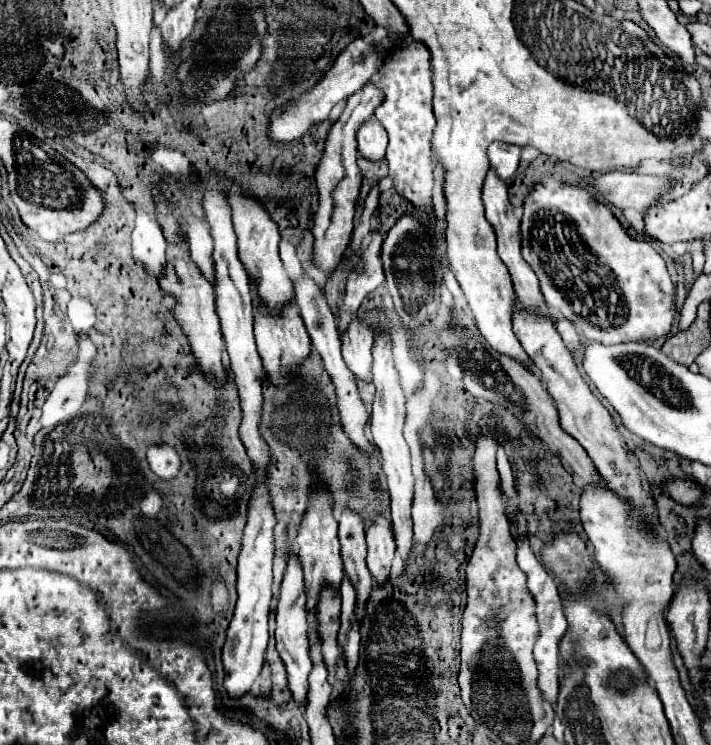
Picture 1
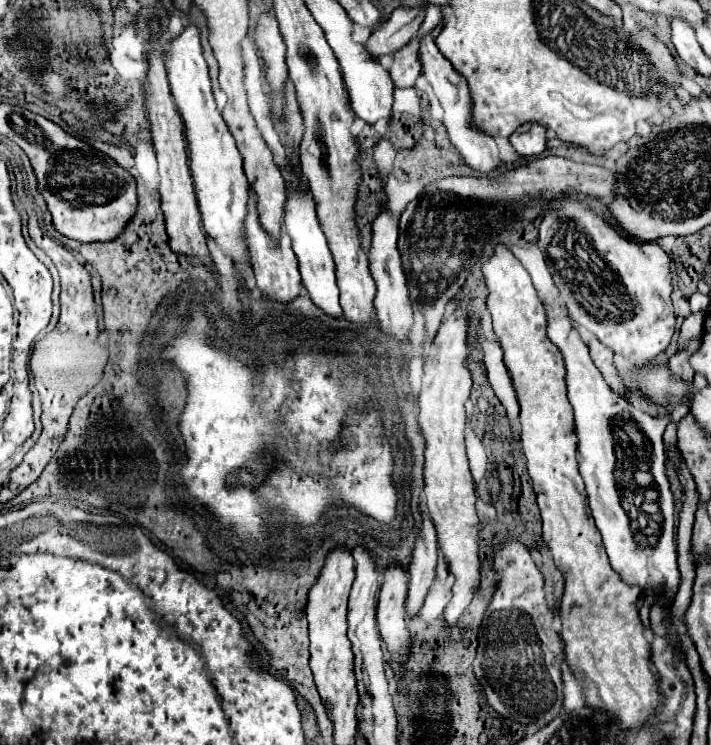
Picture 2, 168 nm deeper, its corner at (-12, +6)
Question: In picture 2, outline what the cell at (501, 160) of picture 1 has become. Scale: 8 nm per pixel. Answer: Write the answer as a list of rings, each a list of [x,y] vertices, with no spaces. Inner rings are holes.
[[[526,122],[510,136],[510,144],[520,156],[540,156],[546,150],[546,142],[546,128],[540,122]]]

